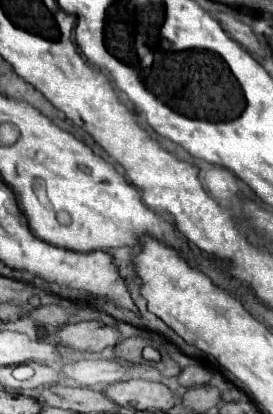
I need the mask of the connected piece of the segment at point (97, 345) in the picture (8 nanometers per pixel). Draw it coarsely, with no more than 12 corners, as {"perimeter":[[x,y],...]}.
{"perimeter":[[100,321],[58,331],[58,343],[76,351],[114,347],[118,331]]}

